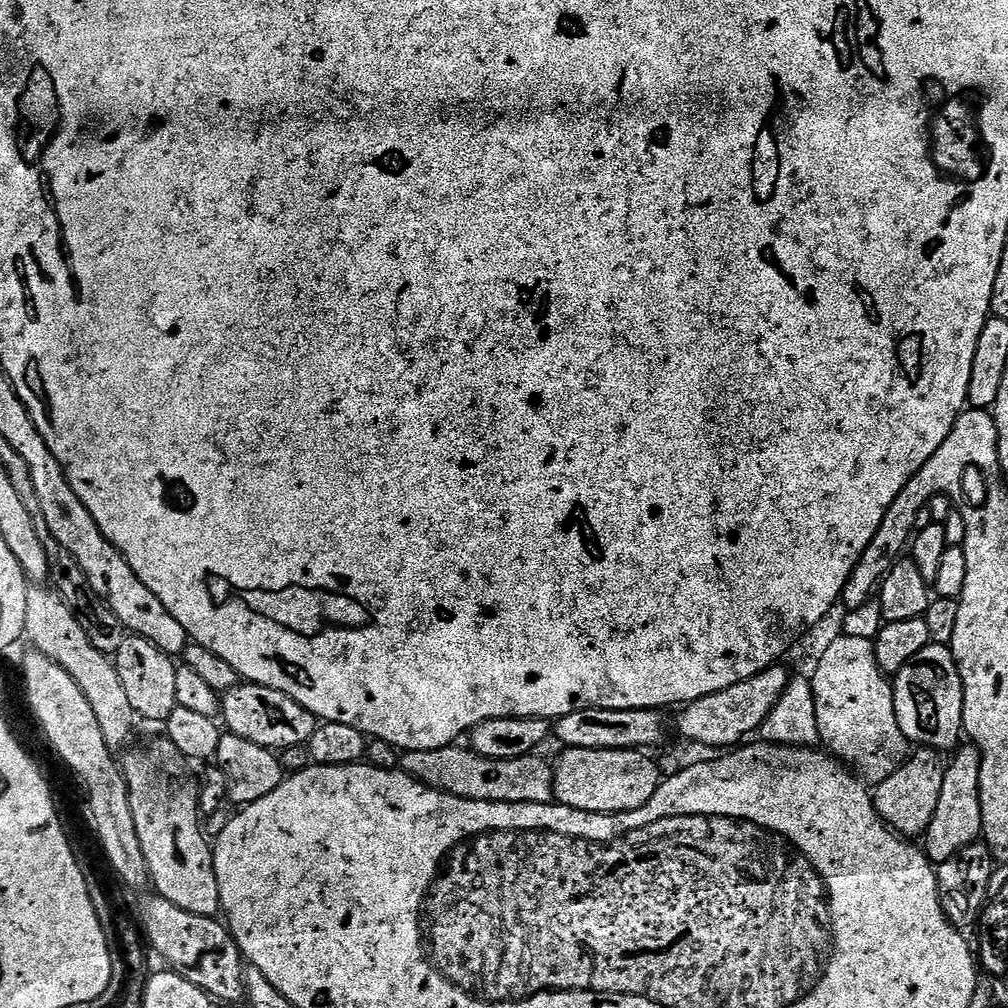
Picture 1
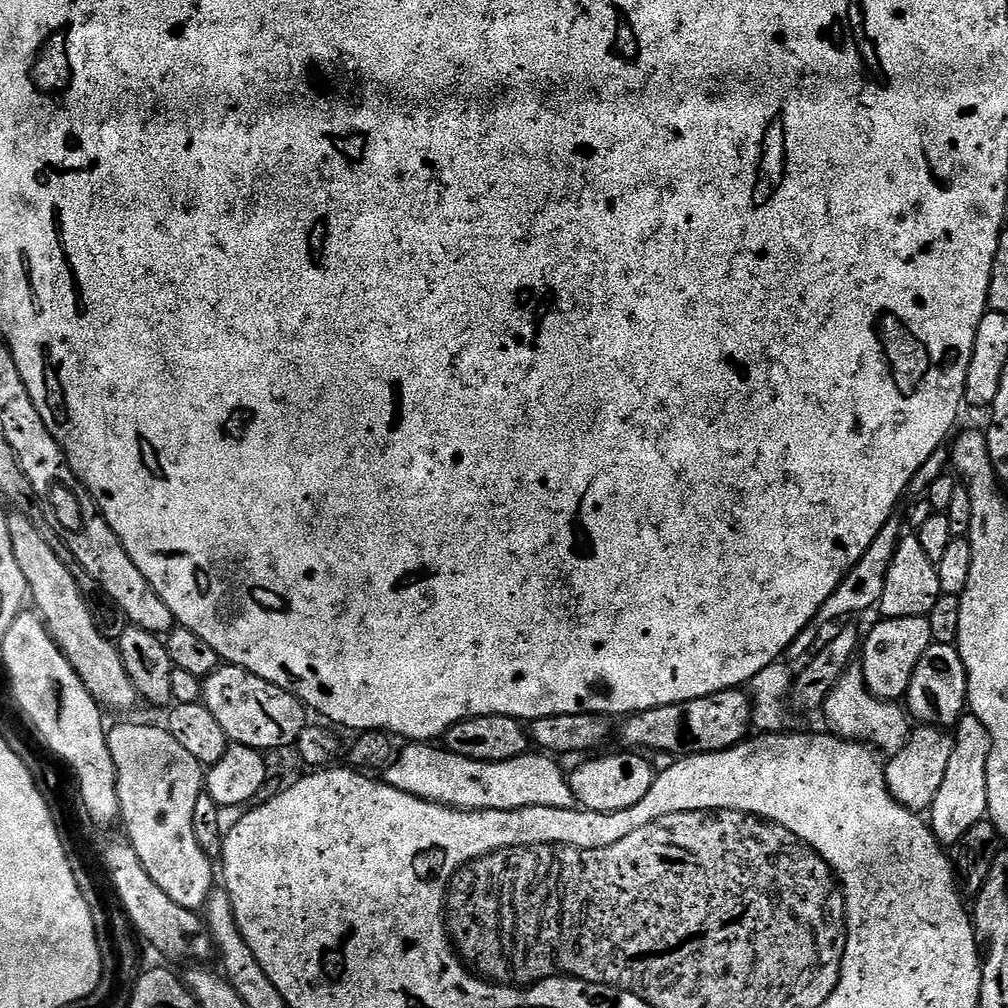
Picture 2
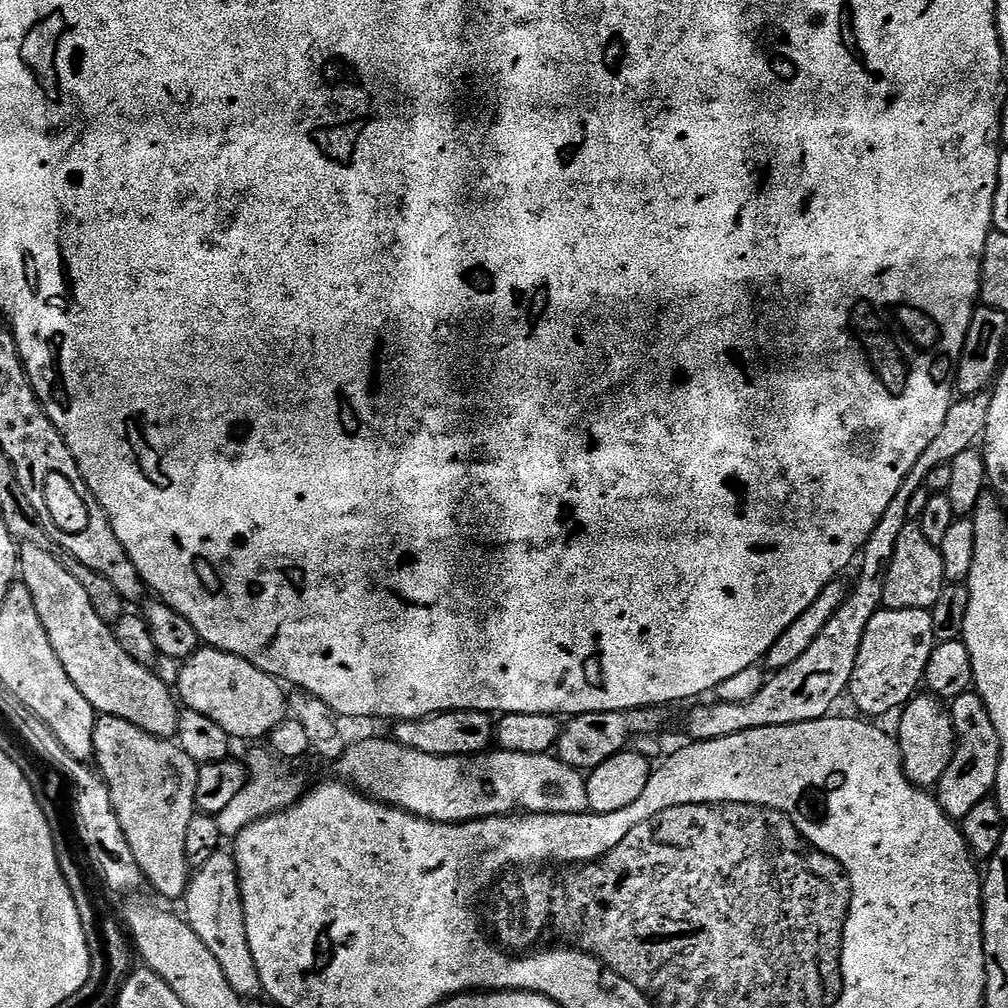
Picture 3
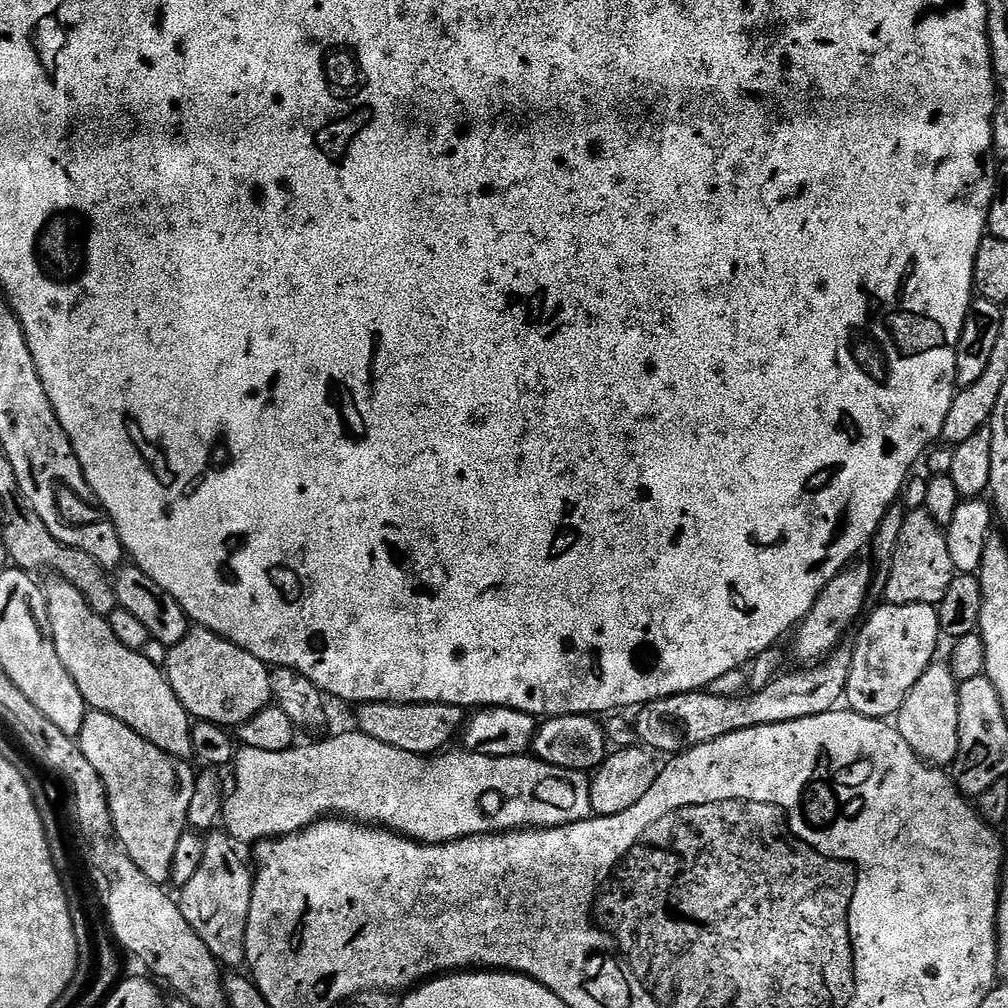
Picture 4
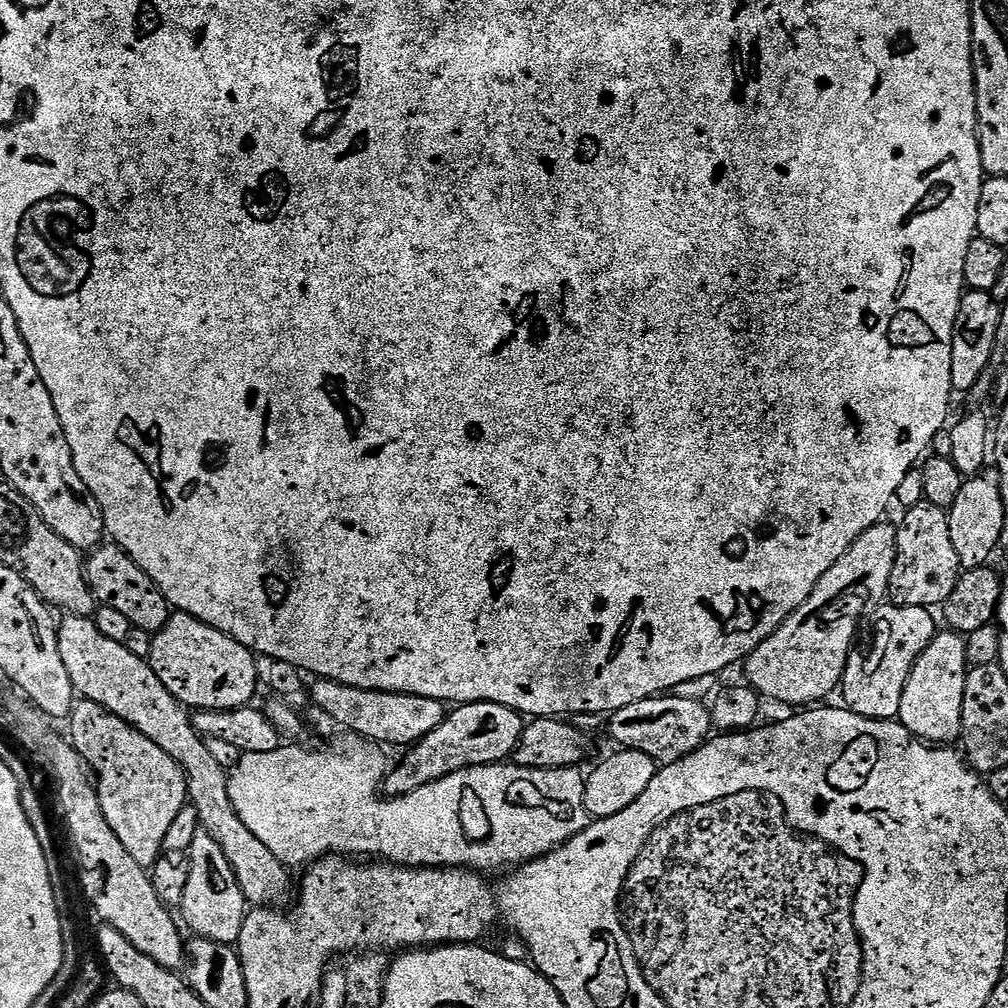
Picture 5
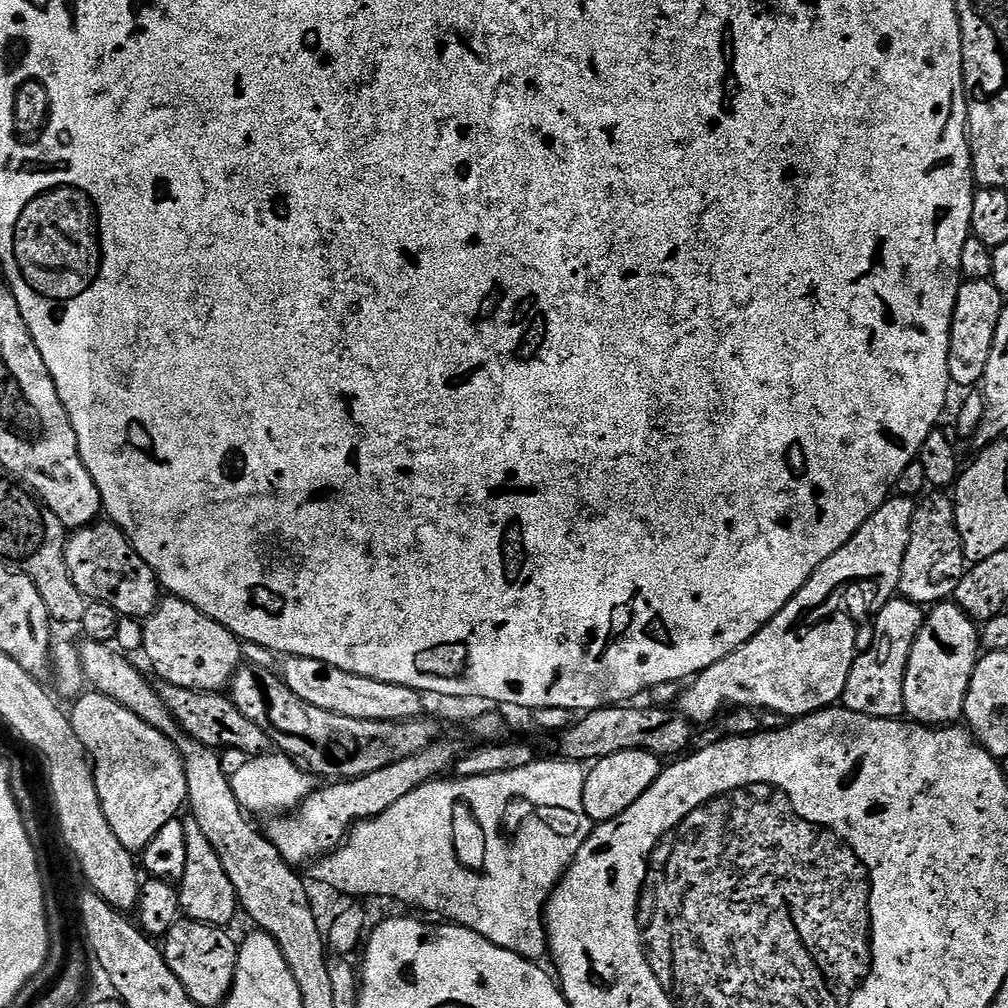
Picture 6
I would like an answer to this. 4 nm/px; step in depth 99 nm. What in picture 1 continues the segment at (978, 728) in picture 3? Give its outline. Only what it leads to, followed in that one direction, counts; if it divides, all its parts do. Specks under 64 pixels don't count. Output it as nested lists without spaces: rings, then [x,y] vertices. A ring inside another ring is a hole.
[[[964,742],[951,756],[952,761],[947,761],[942,790],[938,794],[938,810],[934,810],[930,826],[922,837],[923,851],[936,866],[946,862],[946,858],[954,858],[958,850],[977,843],[984,831],[980,801],[980,752],[975,744]]]

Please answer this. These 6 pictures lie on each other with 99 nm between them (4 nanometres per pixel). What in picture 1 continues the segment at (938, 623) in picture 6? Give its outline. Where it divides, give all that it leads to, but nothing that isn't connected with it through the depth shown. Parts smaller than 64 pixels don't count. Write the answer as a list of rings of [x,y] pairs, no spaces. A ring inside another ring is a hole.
[[[917,747],[890,778],[875,785],[876,813],[893,832],[905,838],[920,838],[927,832],[934,810],[938,810],[938,794],[942,790],[945,765],[939,759],[933,749]]]

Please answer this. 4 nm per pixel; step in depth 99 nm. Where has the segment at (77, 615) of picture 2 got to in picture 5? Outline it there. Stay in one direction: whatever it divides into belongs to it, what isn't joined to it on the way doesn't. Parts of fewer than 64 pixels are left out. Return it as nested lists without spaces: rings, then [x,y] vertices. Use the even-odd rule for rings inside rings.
[[[65,615],[58,624],[58,635],[60,637],[60,653],[62,662],[66,662],[66,670],[72,679],[72,687],[85,700],[92,700],[98,706],[102,706],[108,712],[114,713],[118,718],[122,718],[132,727],[140,731],[146,738],[150,738],[159,748],[166,750],[170,758],[174,758],[180,763],[180,769],[188,778],[188,794],[190,804],[197,808],[198,818],[203,831],[211,834],[214,842],[222,846],[222,854],[230,862],[234,874],[238,878],[238,886],[242,886],[242,894],[249,905],[252,906],[276,906],[280,899],[288,892],[289,869],[262,842],[258,840],[246,828],[238,818],[238,810],[234,808],[234,802],[230,798],[228,789],[229,773],[214,760],[214,755],[210,754],[205,744],[205,737],[197,731],[193,724],[193,717],[189,715],[183,704],[172,697],[162,686],[162,682],[154,674],[151,663],[140,656],[135,656],[131,652],[127,643],[114,641],[108,638],[96,625],[95,619],[86,616]]]

